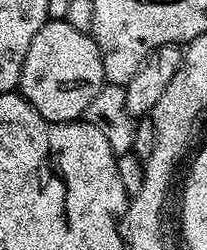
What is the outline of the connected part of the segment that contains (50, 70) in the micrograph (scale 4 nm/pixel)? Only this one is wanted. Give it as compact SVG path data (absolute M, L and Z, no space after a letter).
M50 19L32 37L17 90L41 115L53 123L73 123L85 116L92 97L106 82L100 49L93 34L72 29L65 19Z

